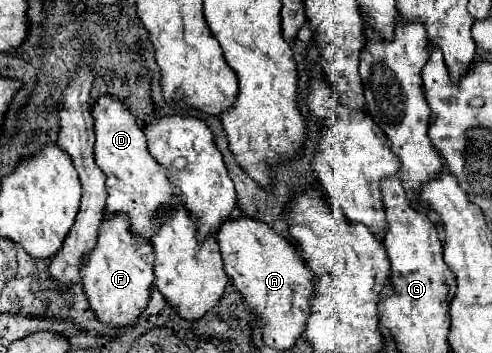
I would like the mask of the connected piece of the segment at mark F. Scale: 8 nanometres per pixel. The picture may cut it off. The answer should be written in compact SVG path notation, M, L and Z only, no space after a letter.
M104 216L96 252L88 256L88 264L84 264L84 272L80 274L90 310L110 328L134 328L148 306L150 288L154 284L152 244L128 234L126 224L128 220L124 220L124 216Z

